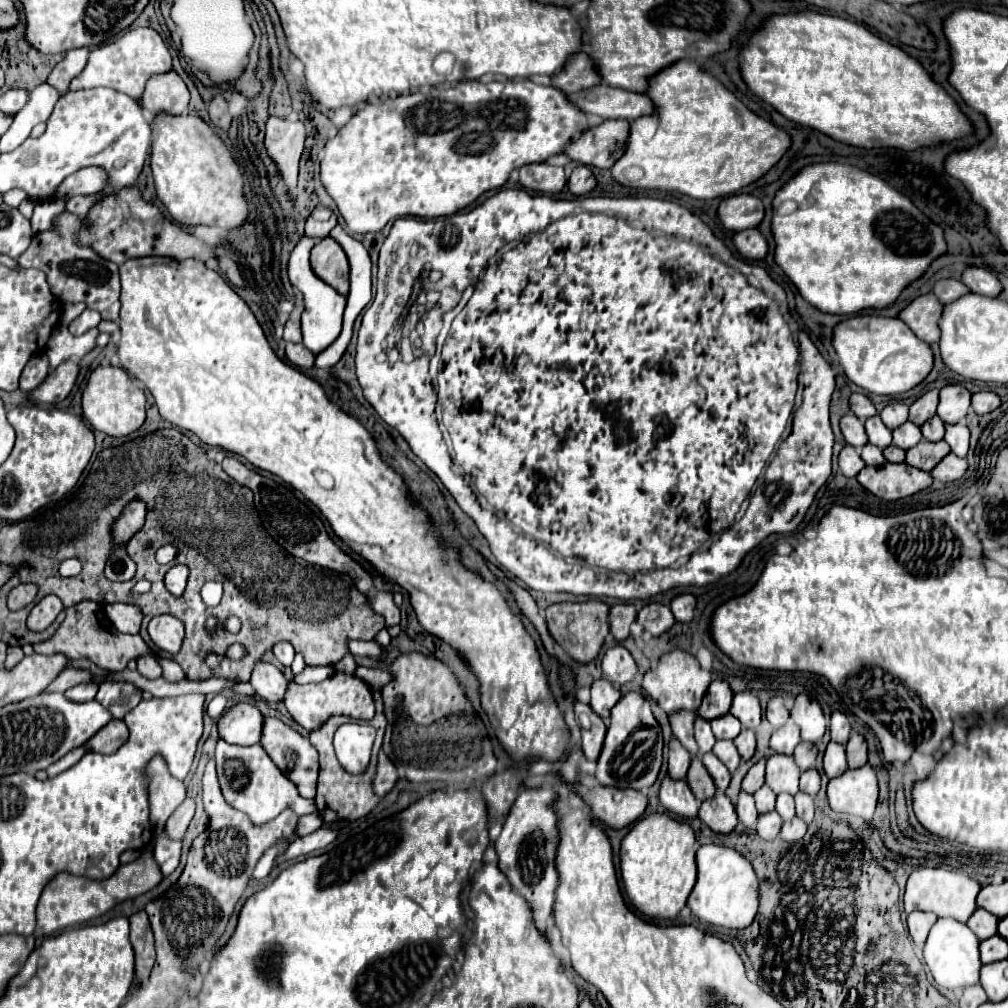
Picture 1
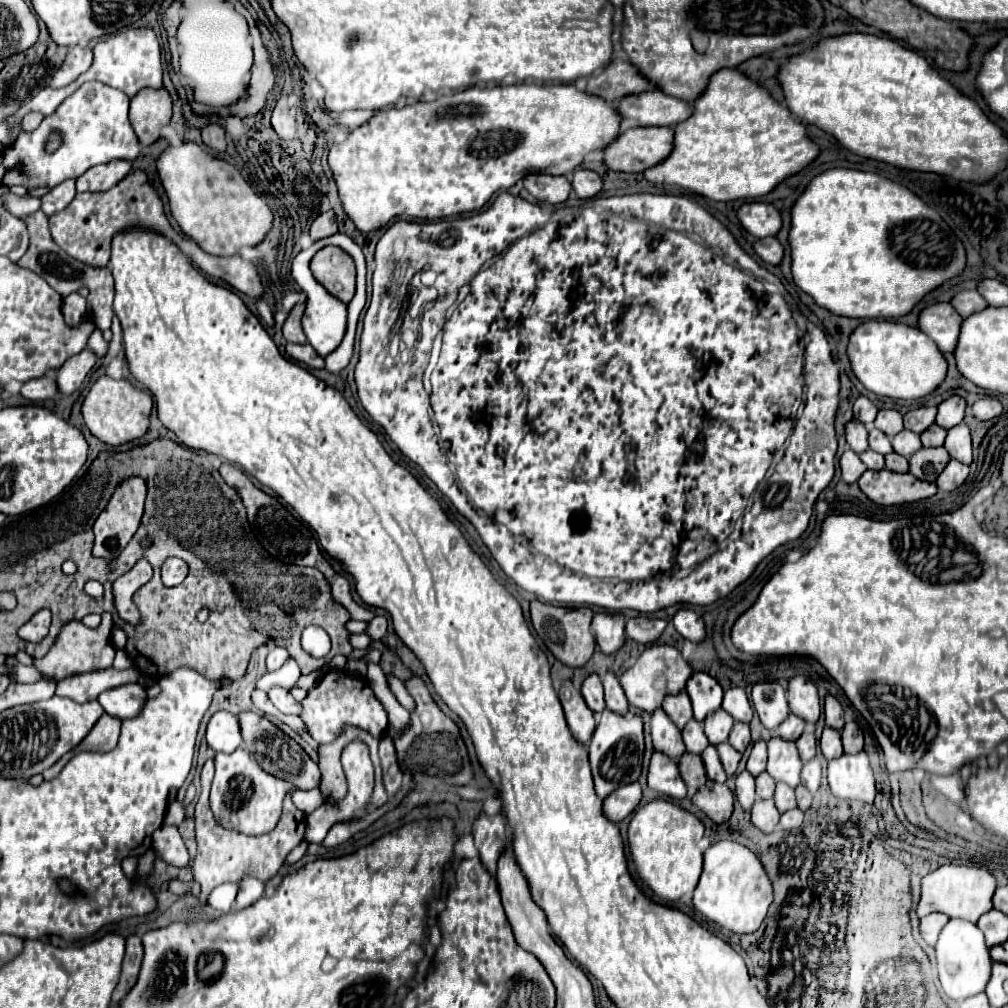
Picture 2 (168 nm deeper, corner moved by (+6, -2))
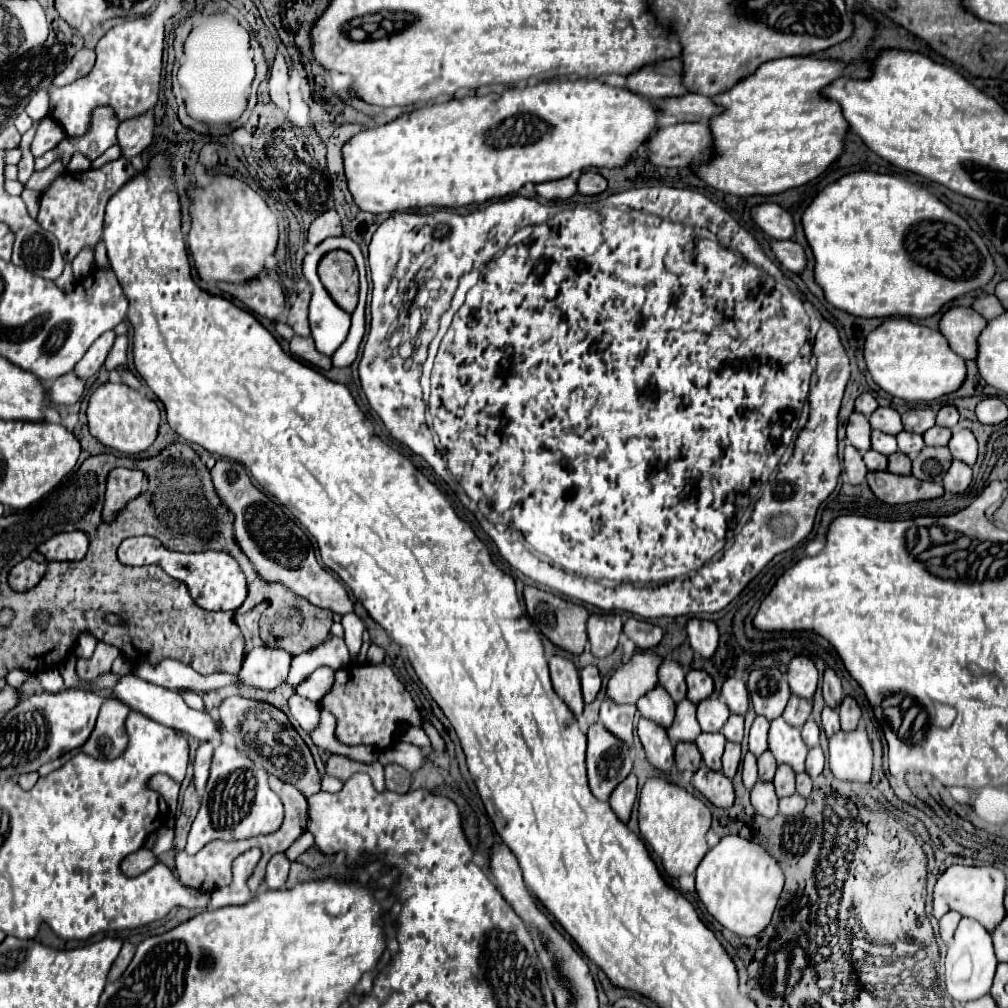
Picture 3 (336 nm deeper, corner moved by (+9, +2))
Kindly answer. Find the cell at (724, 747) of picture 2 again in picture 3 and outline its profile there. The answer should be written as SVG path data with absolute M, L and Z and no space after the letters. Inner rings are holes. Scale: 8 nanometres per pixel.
M727 742L725 744L725 752L723 752L723 774L727 778L733 778L739 766L739 758L741 758L741 746L735 742Z

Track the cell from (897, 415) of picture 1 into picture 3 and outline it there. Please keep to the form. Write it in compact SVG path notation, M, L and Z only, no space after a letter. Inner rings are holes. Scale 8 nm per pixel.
M877 408L869 416L869 422L871 422L871 428L881 430L881 432L887 432L887 434L893 434L893 436L903 430L901 416L893 408Z

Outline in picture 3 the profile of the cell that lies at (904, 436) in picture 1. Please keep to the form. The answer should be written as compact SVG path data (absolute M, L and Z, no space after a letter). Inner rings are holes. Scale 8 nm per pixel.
M905 430L899 432L895 438L897 438L897 444L899 444L899 452L907 454L909 458L915 458L921 452L921 448L925 446L925 442L919 434L911 434L911 432L905 432Z

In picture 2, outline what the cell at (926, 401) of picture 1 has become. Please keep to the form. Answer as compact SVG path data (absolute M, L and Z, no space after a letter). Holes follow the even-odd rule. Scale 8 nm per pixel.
M924 406L918 410L910 410L904 416L904 428L914 432L914 434L922 434L924 430L928 430L936 420L936 408L934 406Z

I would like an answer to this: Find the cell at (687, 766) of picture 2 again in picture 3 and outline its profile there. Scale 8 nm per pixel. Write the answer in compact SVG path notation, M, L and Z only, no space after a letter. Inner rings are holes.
M679 742L675 746L675 764L679 772L695 772L701 766L701 754L695 744Z

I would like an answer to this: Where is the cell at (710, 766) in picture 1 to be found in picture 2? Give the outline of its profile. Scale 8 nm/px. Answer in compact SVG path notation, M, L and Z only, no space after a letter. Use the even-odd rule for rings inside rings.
M708 746L704 752L702 752L702 760L704 760L704 766L706 766L706 774L710 780L714 782L726 782L726 772L722 768L722 762L718 758L718 752L716 752L716 746Z

